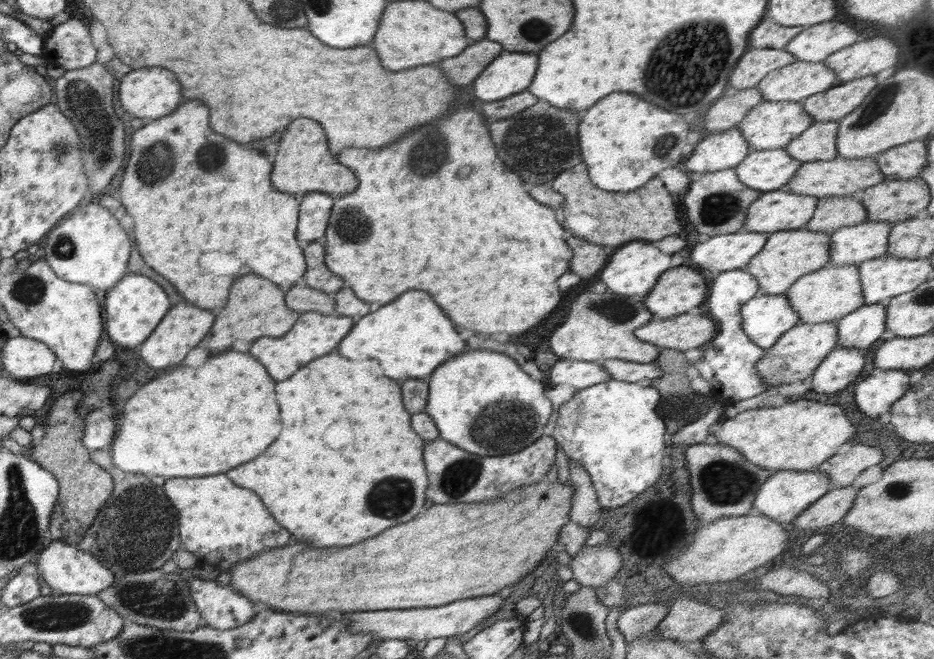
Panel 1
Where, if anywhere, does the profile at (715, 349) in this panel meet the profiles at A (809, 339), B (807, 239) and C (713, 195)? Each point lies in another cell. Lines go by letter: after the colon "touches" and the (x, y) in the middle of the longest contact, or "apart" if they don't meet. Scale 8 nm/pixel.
A: touches (757, 372)
B: touches (754, 278)
C: apart

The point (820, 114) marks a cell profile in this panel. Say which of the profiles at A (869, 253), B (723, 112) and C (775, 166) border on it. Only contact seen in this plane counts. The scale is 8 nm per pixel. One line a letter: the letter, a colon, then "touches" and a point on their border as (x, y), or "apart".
A: apart
B: apart
C: apart

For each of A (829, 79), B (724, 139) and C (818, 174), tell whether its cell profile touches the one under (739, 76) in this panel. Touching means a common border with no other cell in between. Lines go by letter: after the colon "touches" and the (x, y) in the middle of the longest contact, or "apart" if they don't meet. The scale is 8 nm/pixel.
A: touches (775, 69)
B: apart
C: apart

